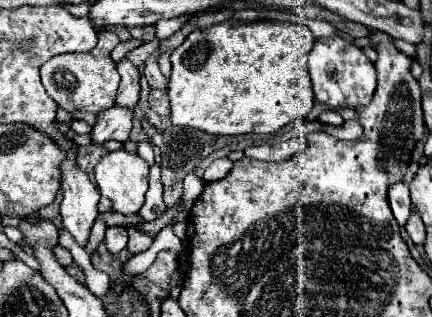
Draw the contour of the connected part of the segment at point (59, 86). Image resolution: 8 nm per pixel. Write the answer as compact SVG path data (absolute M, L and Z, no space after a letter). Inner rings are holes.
M100 31L98 43L88 53L62 53L54 55L40 67L42 83L46 87L46 93L68 113L98 113L102 109L108 109L116 101L116 91L120 83L120 75L116 71L116 63L112 61L110 53L118 45L118 35L112 31Z

